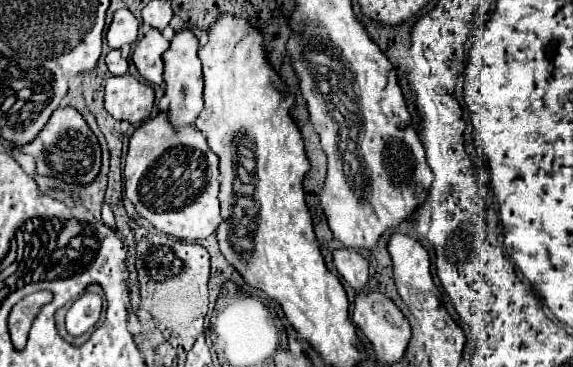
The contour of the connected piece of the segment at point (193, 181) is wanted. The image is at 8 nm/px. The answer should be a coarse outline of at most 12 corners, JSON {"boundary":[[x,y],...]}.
{"boundary":[[165,112],[135,128],[125,196],[155,230],[209,238],[219,160]]}

